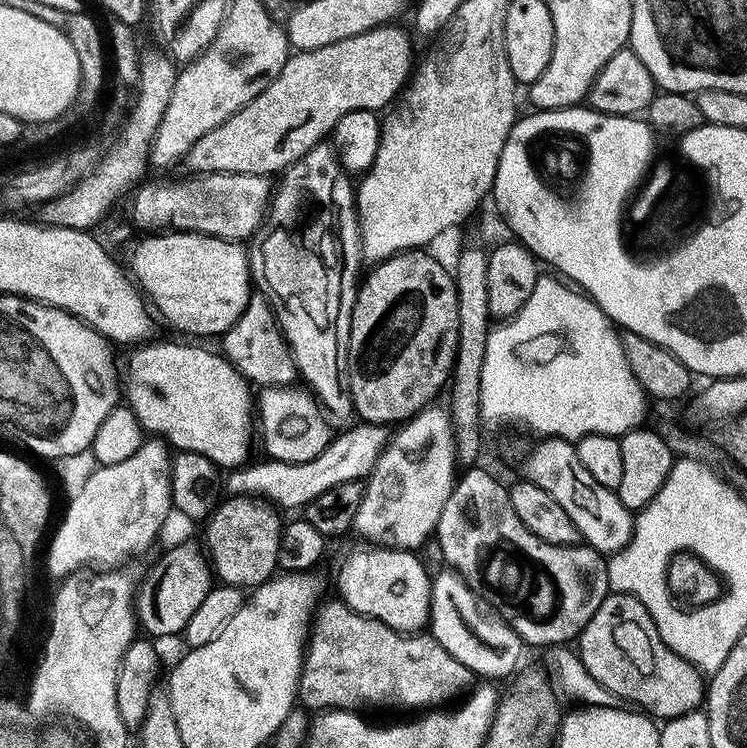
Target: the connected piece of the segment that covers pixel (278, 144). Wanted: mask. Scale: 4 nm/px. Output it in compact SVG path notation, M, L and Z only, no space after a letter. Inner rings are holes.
M396 26L371 28L321 48L289 55L280 72L250 103L190 146L187 171L271 177L272 172L283 173L295 160L301 160L346 114L387 109L409 79L414 62L411 38L392 27Z

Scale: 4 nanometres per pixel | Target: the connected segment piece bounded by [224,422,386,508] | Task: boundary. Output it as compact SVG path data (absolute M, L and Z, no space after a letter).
M357 423L357 428L344 432L340 437L329 439L328 445L310 462L282 462L281 460L261 459L261 464L245 463L239 468L231 469L224 480L224 488L229 497L243 496L257 498L261 496L280 508L304 508L326 491L339 487L340 484L351 485L352 480L367 477L373 464L380 456L380 450L386 443L386 428L383 424Z

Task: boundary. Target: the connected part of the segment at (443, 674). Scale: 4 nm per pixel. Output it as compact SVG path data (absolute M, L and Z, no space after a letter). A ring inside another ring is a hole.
M336 598L329 604L322 604L315 609L316 621L312 628L310 624L310 635L306 640L304 665L300 673L301 689L309 688L320 696L361 696L368 704L385 704L388 708L424 710L429 706L443 705L440 704L443 700L458 695L460 691L463 693L473 683L474 673L462 666L462 662L441 646L435 636L396 632L380 620L358 615L353 608Z

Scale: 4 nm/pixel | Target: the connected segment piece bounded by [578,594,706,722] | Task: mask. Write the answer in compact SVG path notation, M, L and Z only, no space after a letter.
M608 594L600 605L595 605L592 615L585 619L584 628L578 637L578 655L588 676L597 680L613 697L620 699L621 696L624 699L621 701L643 710L660 722L697 711L706 700L706 680L703 680L705 677L690 661L684 660L664 644L651 620L639 620L636 617L644 615L643 603L631 594Z

